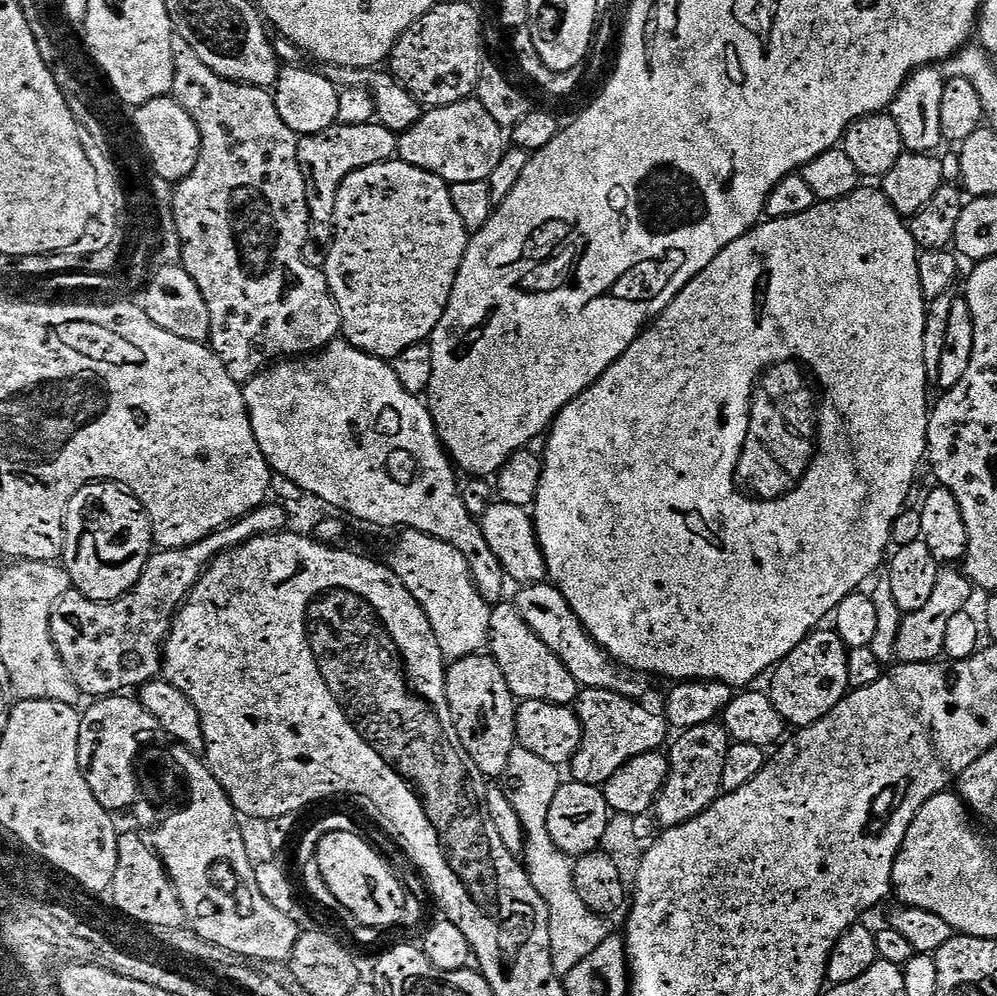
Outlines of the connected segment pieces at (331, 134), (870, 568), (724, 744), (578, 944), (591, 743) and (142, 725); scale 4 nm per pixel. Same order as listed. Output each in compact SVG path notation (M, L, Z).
M379 122L350 126L335 123L320 133L310 133L299 137L298 162L308 181L308 202L311 219L318 225L333 223L336 214L336 195L342 182L355 171L366 166L386 164L398 152L398 136L386 125Z
M796 216L765 219L757 223L752 231L739 236L734 242L730 242L730 246L723 248L714 258L714 262L710 262L706 270L699 272L673 298L670 306L666 306L664 313L643 329L631 346L609 368L601 371L594 383L589 384L583 392L579 392L556 415L546 436L548 449L543 449L542 452L544 469L534 505L536 537L548 567L547 579L555 588L562 590L566 602L570 602L574 614L578 614L582 626L594 638L596 645L604 649L621 668L631 670L633 673L649 672L652 676L665 676L666 679L672 680L671 682L720 681L731 685L733 689L744 690L749 687L747 684L751 680L758 679L764 671L767 673L775 669L781 660L788 657L790 650L794 650L794 646L798 646L808 635L817 631L823 625L820 623L827 616L829 619L835 613L836 607L850 593L857 591L863 585L860 583L867 576L874 575L876 567L880 563L880 567L885 563L892 538L892 527L901 512L905 511L907 504L904 503L912 492L912 483L916 480L920 460L922 464L928 451L930 381L924 361L924 331L927 317L928 308L918 276L876 276L874 272L822 272L822 258L802 258L802 230L800 230L800 219Z
M710 721L683 731L668 752L669 772L664 789L658 795L653 807L653 815L661 823L660 826L673 828L697 817L705 812L722 792L722 771L726 762L726 754L732 738L729 729L720 725L719 721Z
M517 746L510 754L510 762L503 779L508 780L509 789L516 788L516 793L512 792L510 799L526 837L522 856L526 861L528 877L534 890L538 890L538 894L542 894L542 898L548 904L548 915L552 922L550 930L552 965L557 976L566 978L570 970L574 970L574 966L582 962L582 958L594 954L594 950L598 950L598 946L606 942L610 928L607 924L609 921L603 915L588 909L578 896L573 876L573 861L565 852L557 850L548 833L550 802L554 802L554 794L562 783L562 777L556 772L559 772L557 765L546 762L538 758L538 754L530 754L530 750Z
M585 688L576 697L574 711L582 726L582 746L578 746L578 754L574 754L570 771L572 771L571 779L578 784L602 786L618 769L626 766L626 762L647 752L661 751L665 747L663 744L667 745L670 740L670 737L668 738L670 725L659 711L651 712L650 709L643 708L635 699L620 696L617 692Z
M117 694L97 699L89 703L92 705L88 709L83 709L80 717L80 769L94 798L98 798L103 808L113 814L119 814L138 800L138 761L145 749L157 743L156 735L162 732L158 718L154 718L154 714L150 714L139 699L132 697L131 700L130 697L128 694Z

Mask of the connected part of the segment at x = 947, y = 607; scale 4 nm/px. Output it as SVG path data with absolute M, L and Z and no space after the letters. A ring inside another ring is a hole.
M948 566L943 569L934 586L934 594L930 594L930 602L922 606L922 610L907 613L903 617L900 629L896 632L896 660L901 664L930 664L941 659L946 642L946 626L954 614L965 611L969 607L968 599L974 593L974 585L963 571Z

